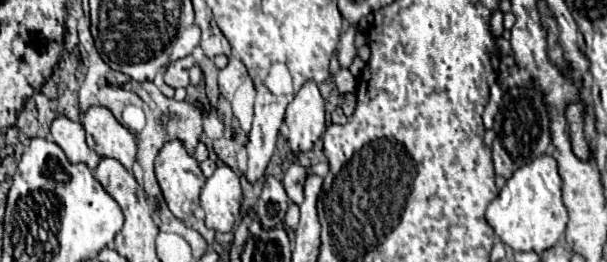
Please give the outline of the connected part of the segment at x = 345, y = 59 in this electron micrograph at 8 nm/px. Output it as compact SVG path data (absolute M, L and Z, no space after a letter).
M348 27L348 31L342 35L340 39L340 47L338 47L338 61L340 67L350 67L354 55L356 55L356 47L354 47L354 35L356 35L356 27Z

